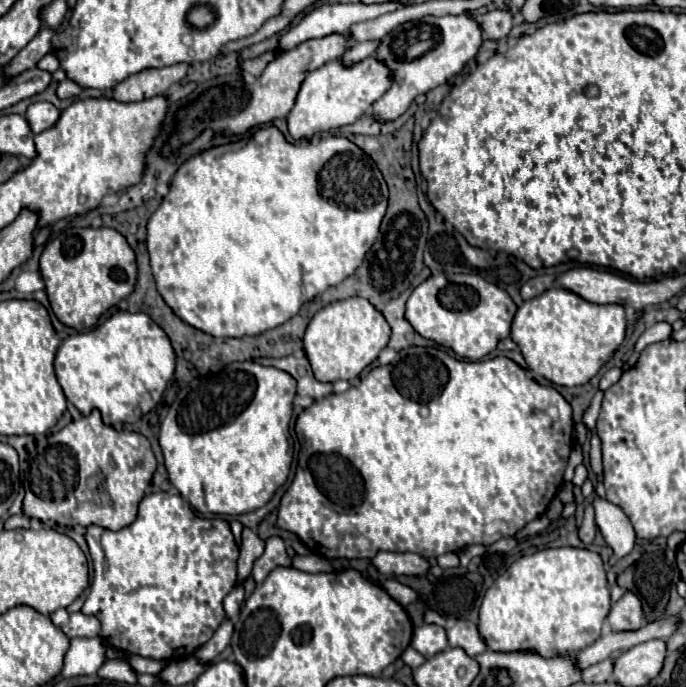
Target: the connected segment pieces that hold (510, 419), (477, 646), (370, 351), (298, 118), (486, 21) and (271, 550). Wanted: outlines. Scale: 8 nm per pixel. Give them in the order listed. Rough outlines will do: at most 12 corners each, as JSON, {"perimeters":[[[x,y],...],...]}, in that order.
{"perimeters":[[[410,347],[296,419],[278,525],[324,557],[512,537],[572,409]],[[456,621],[448,629],[448,645],[468,657],[486,651],[472,621]],[[366,299],[310,319],[304,353],[318,381],[358,377],[390,327]],[[374,55],[306,75],[294,139],[356,123],[390,89]],[[510,9],[480,15],[486,37],[502,39],[514,25]],[[280,537],[266,541],[264,553],[254,561],[256,585],[274,567],[290,567],[292,561]]]}

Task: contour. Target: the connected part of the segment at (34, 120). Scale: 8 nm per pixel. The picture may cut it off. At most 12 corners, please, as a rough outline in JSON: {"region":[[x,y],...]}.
{"region":[[48,101],[28,107],[32,131],[48,131],[60,119],[60,111]]}

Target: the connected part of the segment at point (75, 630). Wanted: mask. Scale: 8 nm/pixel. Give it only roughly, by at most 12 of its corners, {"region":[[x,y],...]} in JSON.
{"region":[[70,613],[62,631],[72,637],[98,637],[94,615]]}

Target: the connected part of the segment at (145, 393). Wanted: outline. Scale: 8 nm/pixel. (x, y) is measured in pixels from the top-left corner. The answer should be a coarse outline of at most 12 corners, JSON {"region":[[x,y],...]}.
{"region":[[118,311],[62,341],[66,399],[136,423],[174,375],[168,335]]}

